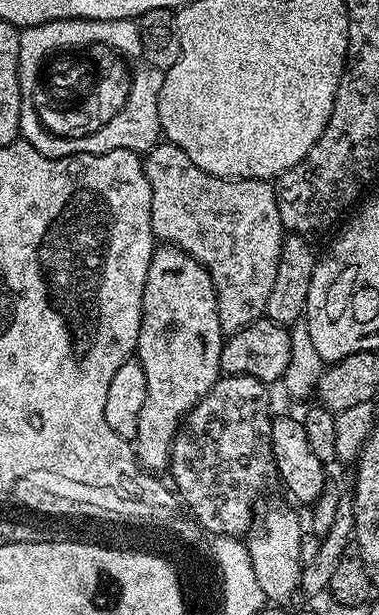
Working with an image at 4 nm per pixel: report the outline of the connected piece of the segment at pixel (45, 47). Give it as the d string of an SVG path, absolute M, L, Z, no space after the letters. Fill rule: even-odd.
M69 16L21 29L18 33L18 41L20 42L18 77L22 91L18 130L21 139L27 140L33 148L40 150L40 154L44 154L50 160L59 160L65 156L78 156L82 152L104 154L108 150L132 150L139 154L145 154L159 143L162 130L160 110L158 109L160 106L160 86L164 86L164 78L166 77L163 69L149 66L142 66L139 72L137 69L130 77L128 102L124 102L124 110L120 110L120 114L116 114L116 118L108 118L108 122L101 124L95 132L59 134L57 131L47 128L40 115L39 105L36 103L36 92L34 96L34 83L40 80L44 61L53 57L57 53L54 52L57 48L62 48L61 50L86 50L95 44L103 44L115 50L124 50L127 57L141 57L142 47L140 46L140 30L137 19L93 20L92 18ZM42 59L44 59L43 64ZM38 71L40 71L39 76Z

